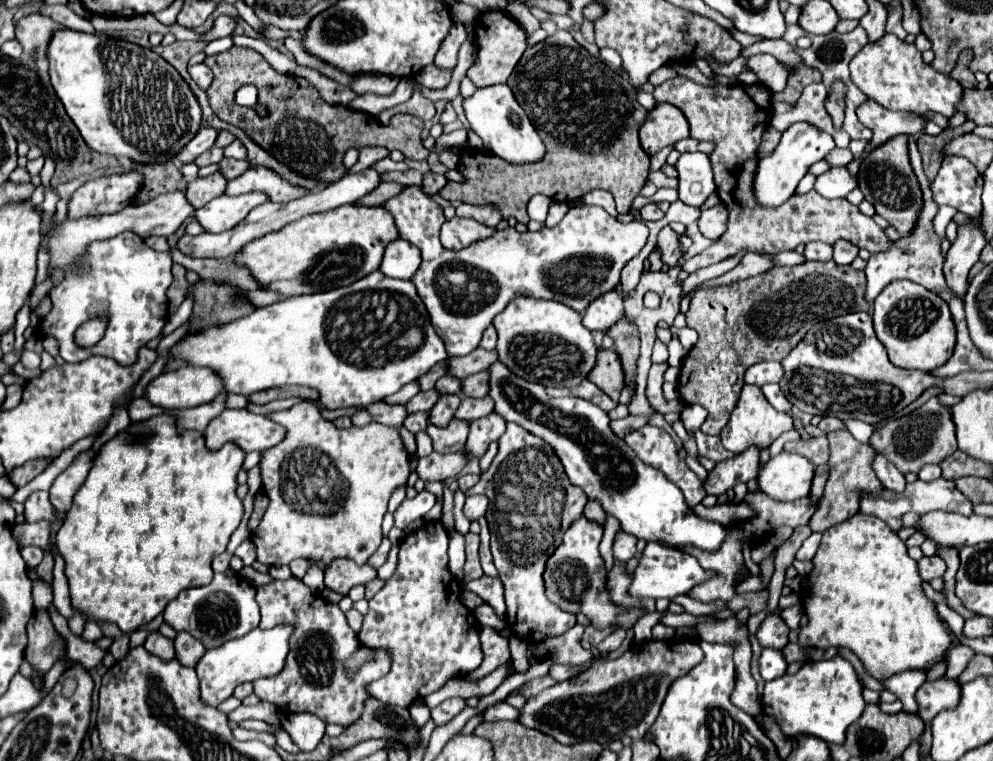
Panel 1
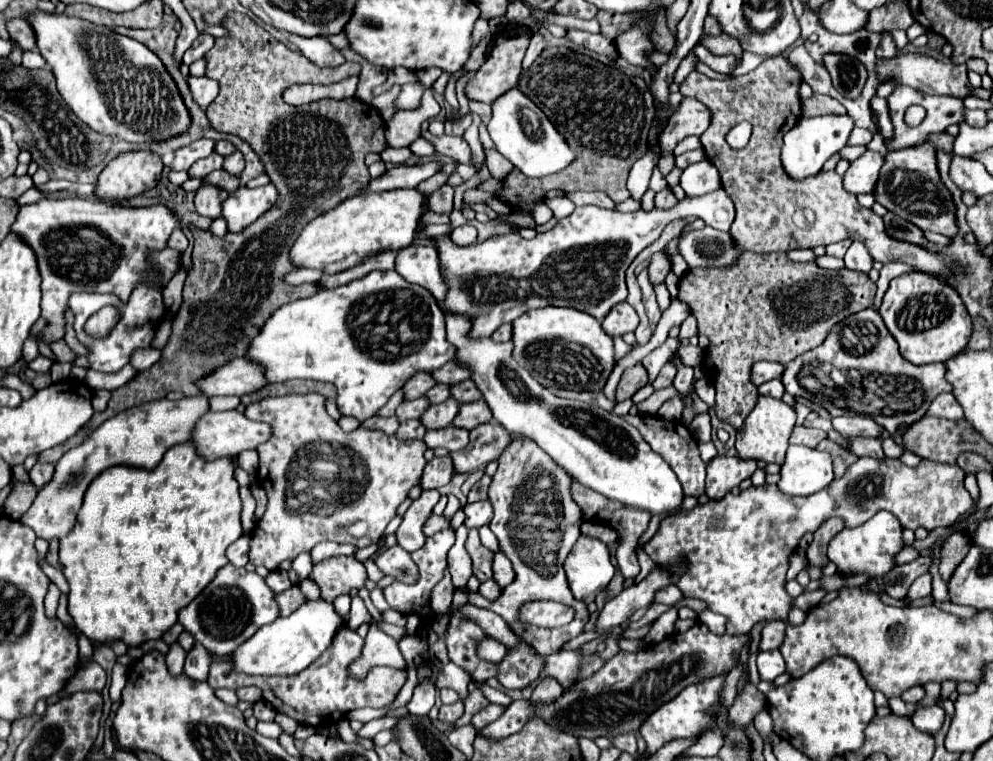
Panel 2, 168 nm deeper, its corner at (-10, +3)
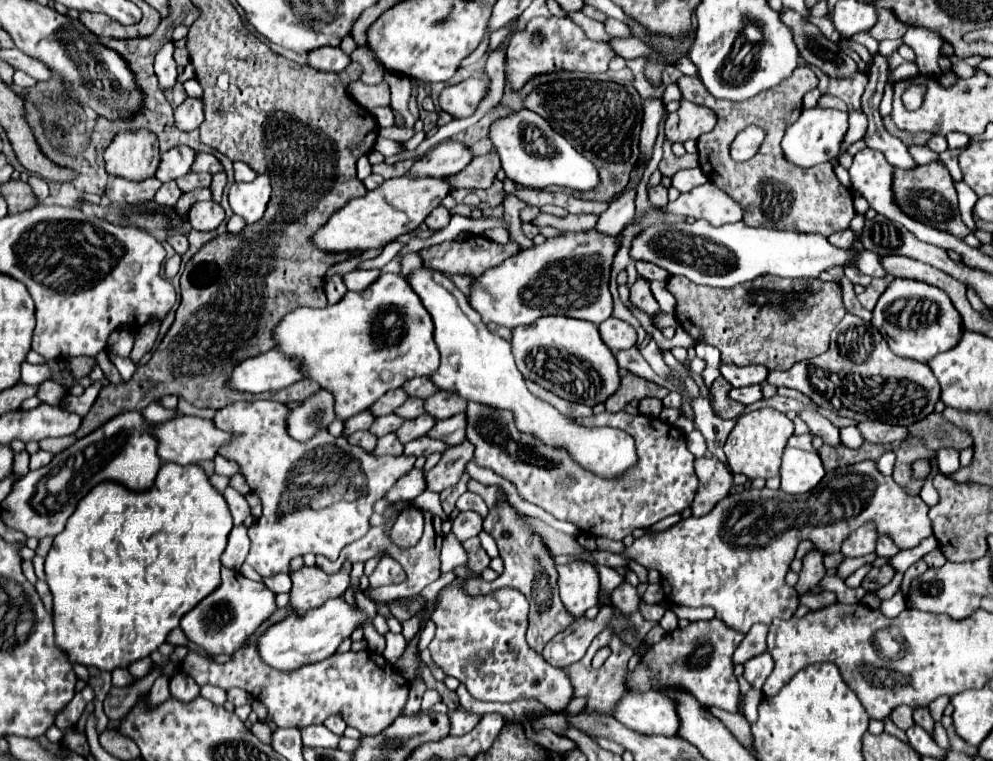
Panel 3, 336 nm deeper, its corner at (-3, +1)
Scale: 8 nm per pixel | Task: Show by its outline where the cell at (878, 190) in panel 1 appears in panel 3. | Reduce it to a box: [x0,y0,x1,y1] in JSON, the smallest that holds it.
[892,161,970,239]

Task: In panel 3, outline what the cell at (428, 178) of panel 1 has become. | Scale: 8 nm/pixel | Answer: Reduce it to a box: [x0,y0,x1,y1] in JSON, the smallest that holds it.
[424,205,450,229]

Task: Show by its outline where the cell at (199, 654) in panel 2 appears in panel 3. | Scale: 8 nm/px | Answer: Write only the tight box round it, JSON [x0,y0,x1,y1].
[170,671,200,701]

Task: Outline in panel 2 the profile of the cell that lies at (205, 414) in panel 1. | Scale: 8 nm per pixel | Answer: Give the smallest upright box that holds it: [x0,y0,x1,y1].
[21,397,209,541]

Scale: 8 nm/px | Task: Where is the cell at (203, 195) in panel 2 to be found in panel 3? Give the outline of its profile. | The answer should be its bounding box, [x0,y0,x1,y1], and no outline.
[188,201,224,231]

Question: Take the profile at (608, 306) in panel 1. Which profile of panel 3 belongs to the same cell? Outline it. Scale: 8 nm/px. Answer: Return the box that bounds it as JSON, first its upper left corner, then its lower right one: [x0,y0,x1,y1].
[600,317,636,351]

